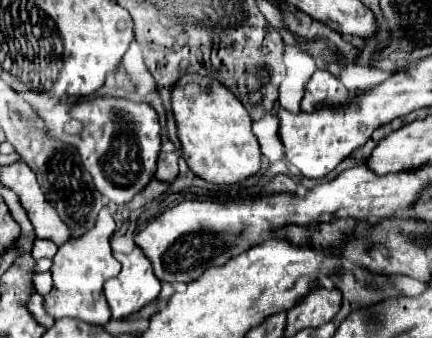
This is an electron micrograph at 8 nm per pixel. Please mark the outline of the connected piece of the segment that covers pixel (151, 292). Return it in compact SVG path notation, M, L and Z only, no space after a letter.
M134 247L132 253L114 253L114 257L122 263L122 271L116 279L104 283L104 295L112 319L120 321L156 299L160 293L160 281L138 247Z

